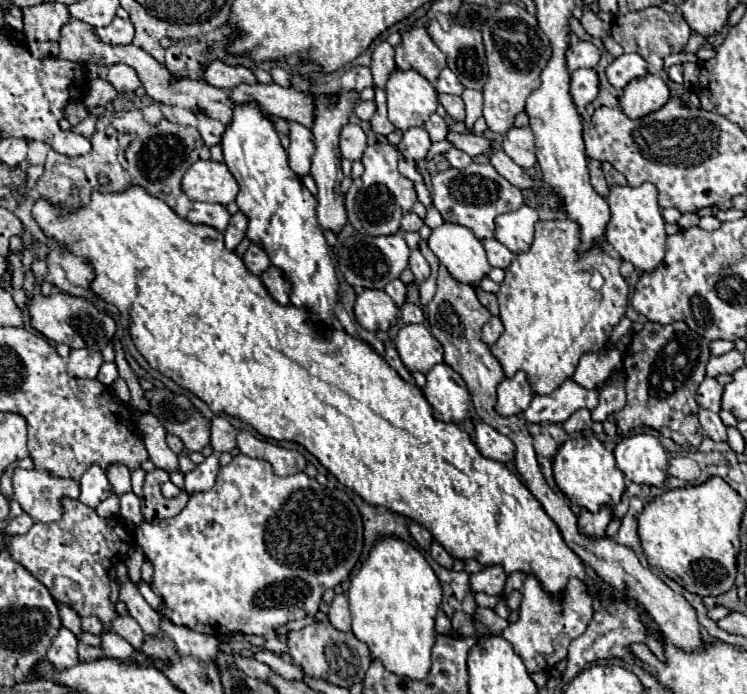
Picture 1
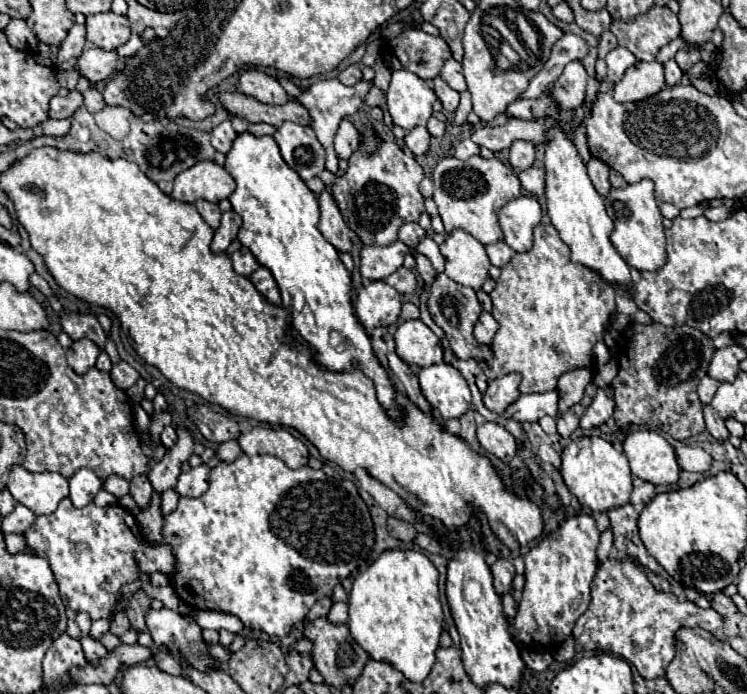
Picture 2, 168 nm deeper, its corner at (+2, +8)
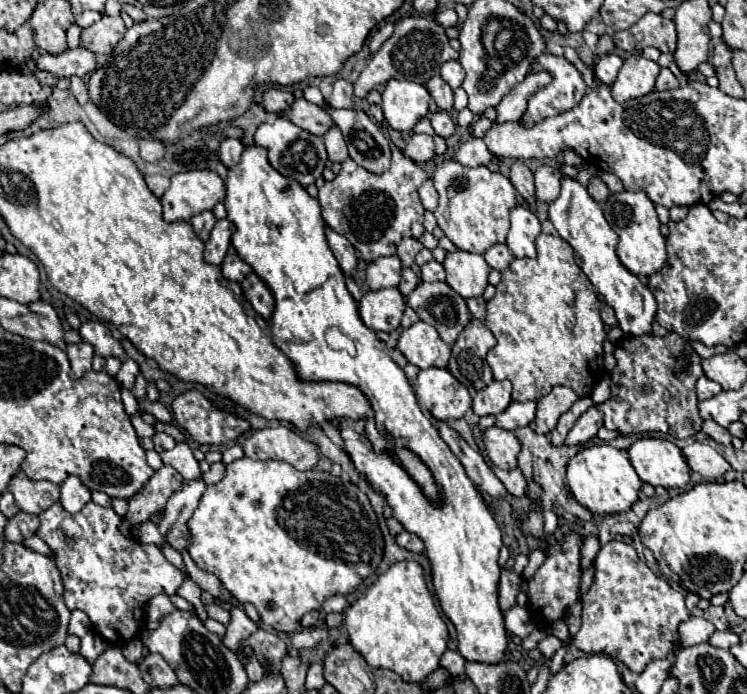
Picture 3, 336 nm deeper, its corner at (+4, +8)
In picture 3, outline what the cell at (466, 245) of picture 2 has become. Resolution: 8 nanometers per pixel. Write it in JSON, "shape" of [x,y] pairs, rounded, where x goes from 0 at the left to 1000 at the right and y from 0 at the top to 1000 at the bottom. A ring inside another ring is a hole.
{"shape":[[[622,360],[598,363],[593,386],[598,392],[598,409],[620,429],[644,427],[655,409],[655,380],[644,366]]]}

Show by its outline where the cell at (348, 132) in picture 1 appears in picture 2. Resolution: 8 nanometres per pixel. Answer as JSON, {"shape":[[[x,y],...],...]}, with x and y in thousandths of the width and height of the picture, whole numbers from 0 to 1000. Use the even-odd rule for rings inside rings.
{"shape":[[[456,173],[454,184],[451,184],[451,193],[446,199],[446,207],[448,207],[451,228],[462,228],[465,231],[478,216],[478,210],[481,210],[481,190],[473,182],[473,176]]]}

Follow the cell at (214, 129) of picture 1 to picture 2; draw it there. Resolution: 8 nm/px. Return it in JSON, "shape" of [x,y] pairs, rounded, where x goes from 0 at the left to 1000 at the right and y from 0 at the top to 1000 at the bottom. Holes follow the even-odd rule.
{"shape":[[[309,173],[296,176],[296,179],[293,179],[290,184],[285,184],[285,190],[282,190],[282,207],[285,207],[285,213],[288,213],[290,219],[296,219],[296,222],[304,222],[304,219],[309,216],[309,207],[312,207],[315,199],[317,199],[317,190],[312,187]]]}

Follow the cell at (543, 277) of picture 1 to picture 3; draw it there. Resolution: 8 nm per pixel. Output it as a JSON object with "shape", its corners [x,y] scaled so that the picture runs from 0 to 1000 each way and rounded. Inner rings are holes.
{"shape":[[[722,337],[716,354],[719,372],[689,372],[681,386],[671,392],[671,406],[663,412],[665,424],[652,435],[649,467],[665,487],[665,499],[649,519],[657,527],[663,548],[684,548],[687,576],[692,579],[722,576],[746,553],[767,559],[778,573],[788,571],[802,542],[799,510],[807,507],[807,493],[813,487],[802,429],[797,427],[788,401],[770,380],[764,354],[756,346],[740,337]]]}

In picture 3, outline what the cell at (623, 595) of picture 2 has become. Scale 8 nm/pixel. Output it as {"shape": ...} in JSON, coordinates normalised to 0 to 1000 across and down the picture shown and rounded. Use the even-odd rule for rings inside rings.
{"shape":[[[818,778],[805,787],[797,804],[797,833],[791,847],[778,865],[780,870],[780,899],[770,914],[767,928],[786,942],[813,942],[829,948],[845,968],[858,971],[869,954],[888,951],[909,934],[909,899],[925,890],[925,882],[917,873],[917,859],[901,850],[888,833],[880,833],[853,801],[853,793],[845,784]]]}

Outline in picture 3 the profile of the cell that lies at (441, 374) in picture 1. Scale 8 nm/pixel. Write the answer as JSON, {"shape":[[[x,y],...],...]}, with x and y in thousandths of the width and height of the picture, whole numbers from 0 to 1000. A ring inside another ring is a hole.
{"shape":[[[598,530],[564,533],[553,562],[564,588],[574,591],[585,605],[620,602],[631,588],[628,562]]]}

